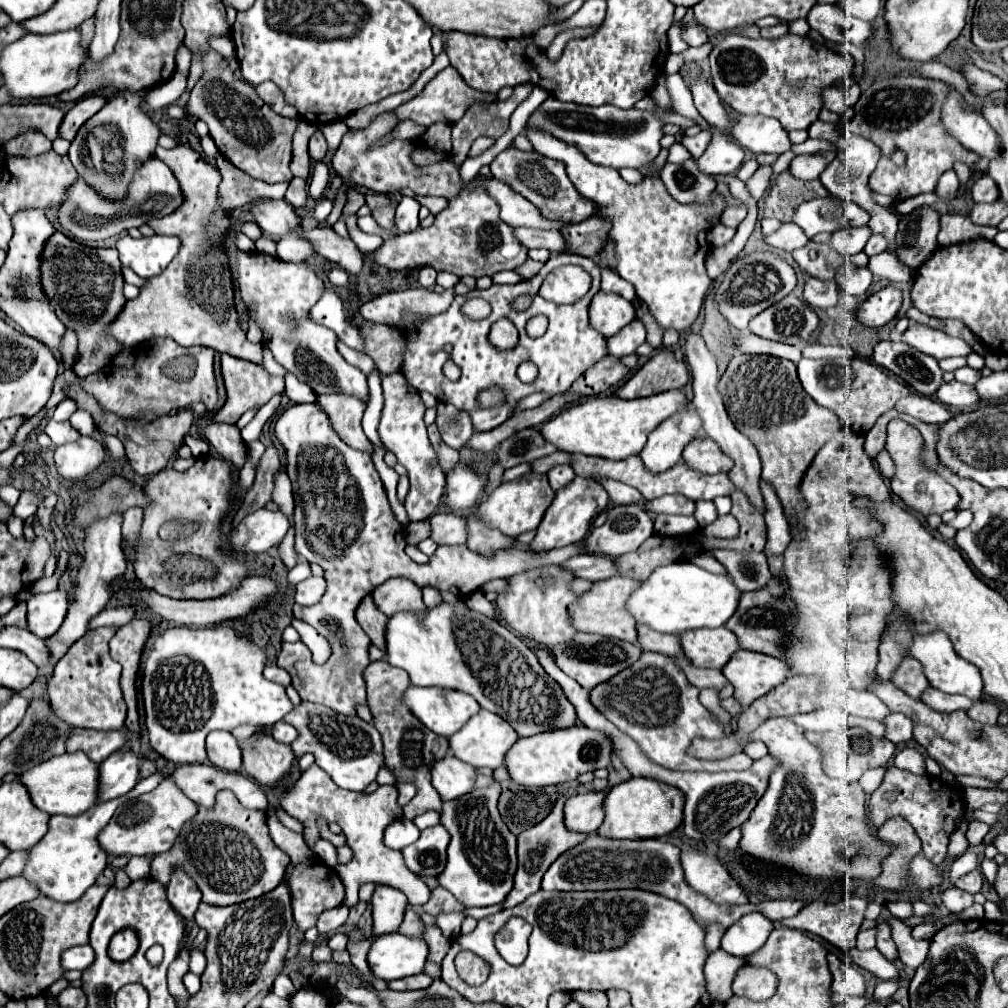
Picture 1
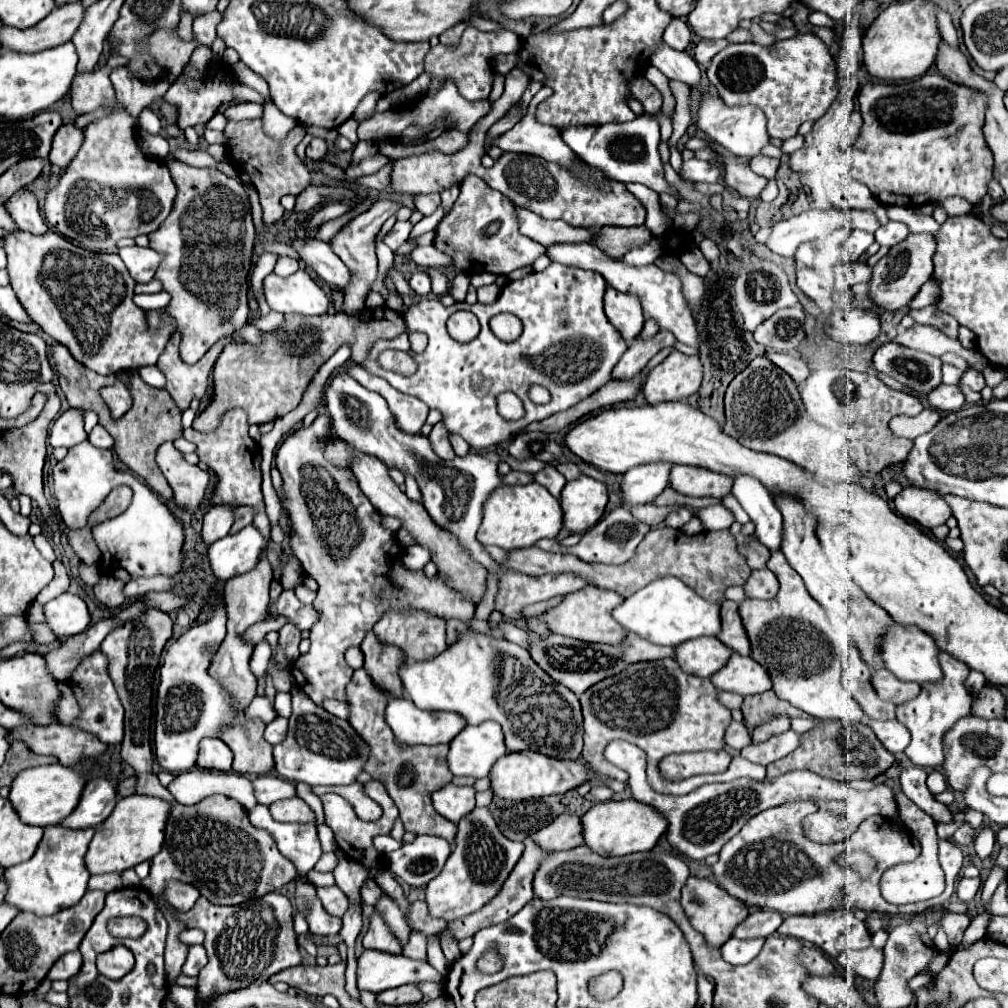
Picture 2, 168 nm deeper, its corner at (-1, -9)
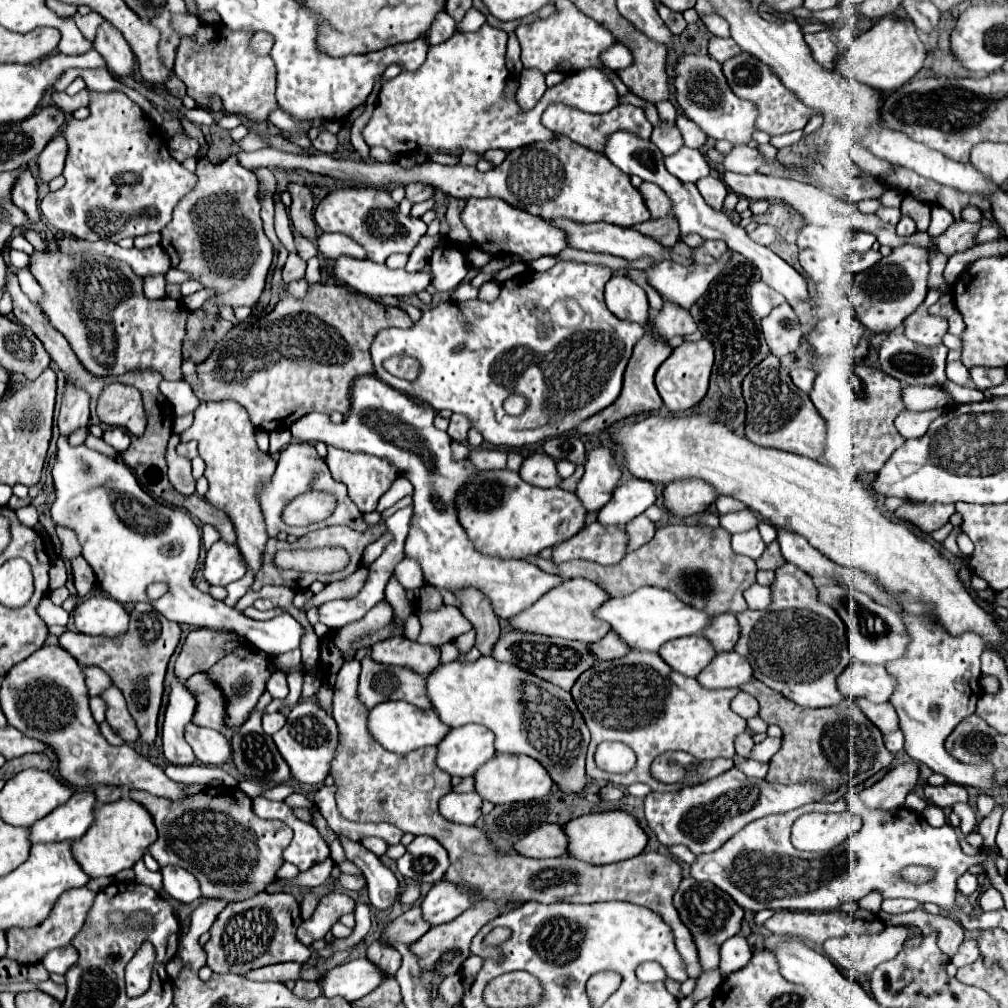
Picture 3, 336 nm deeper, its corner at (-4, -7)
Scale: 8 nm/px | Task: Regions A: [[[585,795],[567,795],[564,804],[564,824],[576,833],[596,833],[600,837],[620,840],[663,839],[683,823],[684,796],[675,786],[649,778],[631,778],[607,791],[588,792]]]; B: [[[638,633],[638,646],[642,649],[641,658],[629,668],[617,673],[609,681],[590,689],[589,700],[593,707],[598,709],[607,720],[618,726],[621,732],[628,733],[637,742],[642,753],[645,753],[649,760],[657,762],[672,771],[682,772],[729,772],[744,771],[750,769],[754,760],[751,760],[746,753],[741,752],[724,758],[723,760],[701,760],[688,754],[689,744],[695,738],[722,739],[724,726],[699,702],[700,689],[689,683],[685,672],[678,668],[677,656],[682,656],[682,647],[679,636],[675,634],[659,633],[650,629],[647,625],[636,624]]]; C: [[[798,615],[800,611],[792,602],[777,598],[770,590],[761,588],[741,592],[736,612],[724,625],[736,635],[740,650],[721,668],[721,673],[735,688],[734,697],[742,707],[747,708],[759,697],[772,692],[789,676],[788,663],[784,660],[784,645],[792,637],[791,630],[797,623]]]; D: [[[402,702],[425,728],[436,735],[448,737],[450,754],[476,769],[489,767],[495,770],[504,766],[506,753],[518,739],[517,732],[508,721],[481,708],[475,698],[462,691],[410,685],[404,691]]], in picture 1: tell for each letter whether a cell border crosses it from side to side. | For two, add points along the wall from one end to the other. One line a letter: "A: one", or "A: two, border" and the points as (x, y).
A: two, border (606, 791), (601, 804), (603, 818), (596, 832)
B: two, border (644, 652), (656, 651), (675, 658)
C: two, border (740, 649), (764, 652), (783, 660)
D: two, border (482, 708), (465, 722), (448, 737)

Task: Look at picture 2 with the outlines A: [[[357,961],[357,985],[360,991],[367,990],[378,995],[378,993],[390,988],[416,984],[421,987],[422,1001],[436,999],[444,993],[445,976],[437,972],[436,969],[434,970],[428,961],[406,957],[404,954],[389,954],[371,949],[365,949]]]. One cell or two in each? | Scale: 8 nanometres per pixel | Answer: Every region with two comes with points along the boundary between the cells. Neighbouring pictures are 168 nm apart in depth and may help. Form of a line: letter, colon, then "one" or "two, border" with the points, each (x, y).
A: two, border (416, 984), (420, 981), (435, 981), (442, 988)

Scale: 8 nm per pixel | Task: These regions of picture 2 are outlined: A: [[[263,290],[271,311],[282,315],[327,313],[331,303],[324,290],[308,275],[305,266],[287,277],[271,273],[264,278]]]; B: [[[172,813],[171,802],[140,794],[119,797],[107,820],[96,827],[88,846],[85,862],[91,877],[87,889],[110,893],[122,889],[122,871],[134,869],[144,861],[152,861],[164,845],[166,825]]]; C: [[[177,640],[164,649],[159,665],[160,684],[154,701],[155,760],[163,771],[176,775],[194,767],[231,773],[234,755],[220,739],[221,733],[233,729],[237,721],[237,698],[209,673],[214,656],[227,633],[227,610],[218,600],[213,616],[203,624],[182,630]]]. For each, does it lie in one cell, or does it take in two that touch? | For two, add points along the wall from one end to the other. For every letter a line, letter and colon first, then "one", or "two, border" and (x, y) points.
A: one
B: two, border (120, 873), (114, 871), (91, 875)
C: two, border (219, 738), (207, 736), (199, 743), (196, 760), (197, 766)

